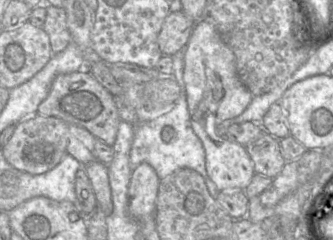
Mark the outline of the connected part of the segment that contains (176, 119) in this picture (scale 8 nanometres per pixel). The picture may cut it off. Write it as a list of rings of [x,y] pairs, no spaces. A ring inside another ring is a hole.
[[[185,46],[172,55],[173,76],[180,86],[180,95],[175,102],[174,108],[168,113],[148,122],[141,122],[134,126],[134,139],[130,151],[130,165],[134,170],[141,163],[150,164],[160,179],[163,179],[174,171],[181,168],[191,168],[204,178],[207,188],[212,197],[216,198],[220,192],[216,184],[209,177],[206,170],[206,155],[203,144],[193,131],[190,114],[186,100],[186,89],[183,80]],[[170,126],[174,129],[174,137],[170,142],[164,142],[161,133],[164,127]]]

